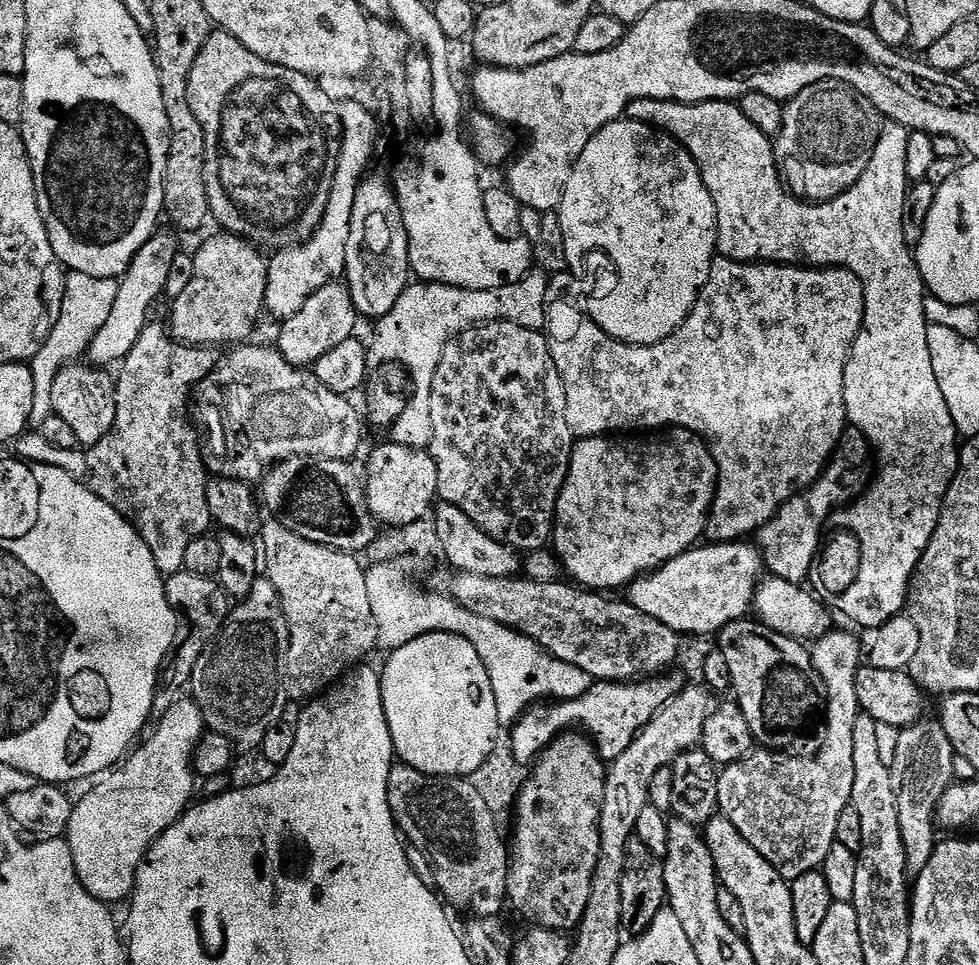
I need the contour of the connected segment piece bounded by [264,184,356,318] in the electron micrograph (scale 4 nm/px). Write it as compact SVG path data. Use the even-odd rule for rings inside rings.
M344 184L344 188L332 188L326 214L311 240L295 248L277 251L273 255L276 257L268 260L264 306L269 313L272 311L274 315L280 316L279 318L298 314L298 310L302 310L308 299L318 290L322 290L322 286L343 277L346 266L346 238L355 197L348 196L348 184Z

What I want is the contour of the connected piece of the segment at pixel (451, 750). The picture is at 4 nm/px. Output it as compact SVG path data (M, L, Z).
M431 632L414 638L414 642L406 642L406 646L395 649L389 656L392 657L388 665L380 672L380 685L395 755L427 776L468 778L486 762L496 740L502 736L498 702L494 702L494 686L490 686L490 674L478 650L458 634Z

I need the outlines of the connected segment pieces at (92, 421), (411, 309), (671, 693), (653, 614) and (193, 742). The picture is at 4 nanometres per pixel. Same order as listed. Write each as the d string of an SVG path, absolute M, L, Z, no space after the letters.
M84 362L67 364L54 378L52 410L74 430L78 445L85 449L93 448L114 426L116 417L116 385L113 377L99 367Z
M543 270L527 272L513 284L498 286L494 290L466 290L449 284L412 282L394 302L394 310L375 321L376 333L372 344L367 345L369 365L401 364L407 368L410 395L406 410L390 429L393 444L405 444L408 448L427 449L432 442L432 423L428 409L428 395L434 386L434 374L438 362L442 362L444 347L450 340L461 336L477 324L492 324L496 320L514 322L523 328L543 329L544 309L550 303L548 296L549 273Z
M652 674L647 678L637 679L635 682L596 682L586 694L582 694L582 698L533 704L515 724L511 725L510 735L514 758L522 765L531 765L540 759L540 753L544 749L549 748L564 733L579 730L581 733L587 734L592 743L596 745L596 753L601 760L611 762L618 759L622 754L626 754L626 750L630 746L630 742L634 742L637 732L642 731L677 694L684 691L686 681L680 676L668 675L672 674Z
M708 542L705 543L705 548L703 546L690 548L656 571L640 576L633 584L629 584L626 589L627 603L642 610L642 614L650 614L650 618L658 618L662 626L670 626L670 630L679 632L685 637L708 636L711 632L712 635L719 634L730 622L745 619L753 611L756 589L765 575L766 565L759 547L749 544Z
M181 698L155 723L156 733L104 778L109 780L101 779L101 784L86 793L80 804L78 800L68 823L66 839L78 878L95 900L109 906L131 897L144 855L194 800L192 787L198 780L192 759L206 731L202 710L195 700Z

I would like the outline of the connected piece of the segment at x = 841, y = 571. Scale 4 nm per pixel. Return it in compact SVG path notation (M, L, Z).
M635 100L629 106L626 116L627 119L640 120L644 124L653 124L654 127L670 133L694 158L694 162L702 174L702 182L706 182L706 190L710 190L710 198L714 198L716 246L719 255L723 259L737 260L740 264L763 262L765 264L790 264L809 268L848 268L864 283L864 326L860 329L859 336L856 337L854 345L855 358L849 359L846 366L844 401L846 402L848 424L855 431L862 433L864 439L868 441L871 451L874 453L874 460L876 456L876 464L880 467L880 473L877 474L876 481L865 490L864 496L862 492L851 502L837 508L828 517L826 532L827 535L832 535L832 541L829 544L827 541L823 545L818 556L818 563L814 569L814 576L815 579L820 579L820 584L824 587L825 597L823 596L823 599L833 609L836 607L846 619L860 624L861 629L882 626L887 620L893 620L895 616L901 615L905 611L912 576L916 573L918 562L938 526L938 518L942 514L944 499L950 490L952 480L955 478L956 471L960 465L961 451L958 447L958 433L954 426L954 418L950 418L950 406L946 406L946 398L942 398L942 390L938 387L938 378L934 378L934 362L930 362L930 346L926 346L926 330L929 322L924 313L924 301L926 299L924 279L920 277L913 249L910 244L908 248L908 240L904 237L904 203L908 200L908 187L910 187L906 172L906 148L910 133L909 129L902 127L901 124L885 123L880 129L880 137L874 146L870 166L866 166L862 178L858 178L858 182L854 186L850 186L850 190L846 190L833 200L805 202L800 197L793 196L788 191L784 181L780 179L780 171L776 169L776 154L773 141L762 130L758 130L758 126L754 126L754 122L750 122L750 118L746 118L746 114L742 114L742 110L735 103L727 100L707 100L704 104L679 104L677 100Z

